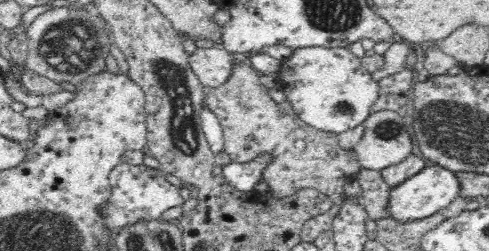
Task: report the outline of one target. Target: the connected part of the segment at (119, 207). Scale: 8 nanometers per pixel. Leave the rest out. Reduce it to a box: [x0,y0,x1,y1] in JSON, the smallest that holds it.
[103,164,185,231]

